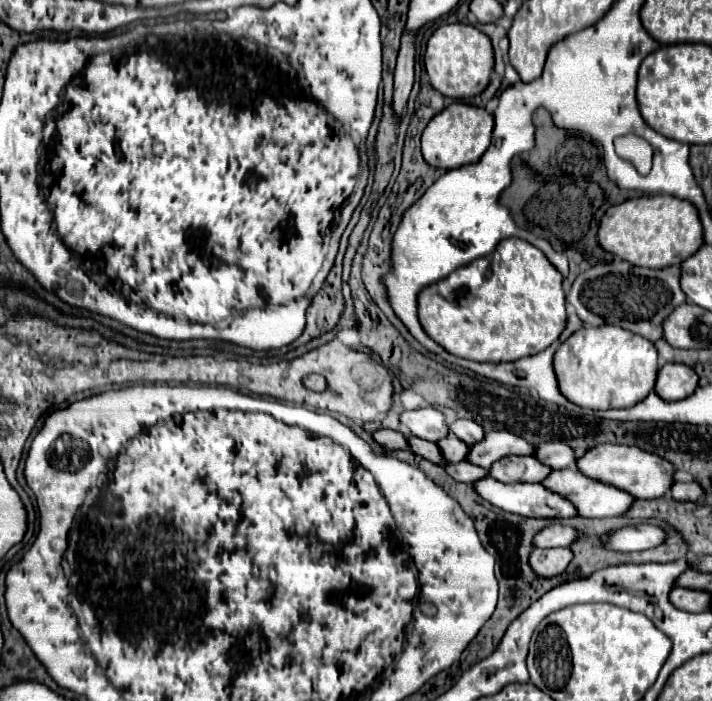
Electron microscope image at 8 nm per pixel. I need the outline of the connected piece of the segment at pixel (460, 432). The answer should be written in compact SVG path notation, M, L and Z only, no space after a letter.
M458 419L456 423L450 425L450 429L452 429L452 433L456 437L460 437L462 441L466 441L468 445L474 445L476 441L484 439L484 427L480 427L474 421L468 421L468 419Z

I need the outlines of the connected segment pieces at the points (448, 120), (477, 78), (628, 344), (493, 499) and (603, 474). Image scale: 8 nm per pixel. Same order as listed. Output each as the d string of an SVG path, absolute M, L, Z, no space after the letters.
M452 103L444 111L440 111L422 133L422 155L428 165L440 169L456 169L462 165L476 163L492 141L494 117L484 107L468 105L468 103Z
M452 23L438 27L426 47L424 65L430 83L436 91L452 99L468 99L480 95L490 85L490 75L494 69L494 49L488 35L472 25Z
M614 325L584 327L566 339L554 357L560 391L586 409L620 409L640 403L656 385L658 351L652 341Z
M492 477L474 485L476 491L492 505L524 517L576 517L574 503L546 489L542 483L500 483Z
M604 443L590 449L584 457L580 457L578 469L592 479L604 481L608 485L632 493L636 499L660 499L668 495L674 485L674 471L676 471L674 465L660 455L642 451L638 447L612 445L612 443Z

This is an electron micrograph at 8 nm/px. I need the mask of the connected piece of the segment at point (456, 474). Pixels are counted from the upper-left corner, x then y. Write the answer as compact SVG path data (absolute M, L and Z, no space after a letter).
M462 461L462 463L456 463L456 465L448 463L446 471L448 471L450 477L454 477L456 481L462 481L462 483L476 483L476 481L480 481L480 479L490 475L488 469L482 469L478 465L468 463L468 461Z

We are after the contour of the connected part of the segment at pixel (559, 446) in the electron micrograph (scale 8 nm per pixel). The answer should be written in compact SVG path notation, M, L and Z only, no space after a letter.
M560 441L542 443L538 447L538 451L536 451L536 457L540 461L544 461L544 465L548 465L552 469L566 469L566 467L574 467L576 465L574 449L568 447L566 443L560 443Z

